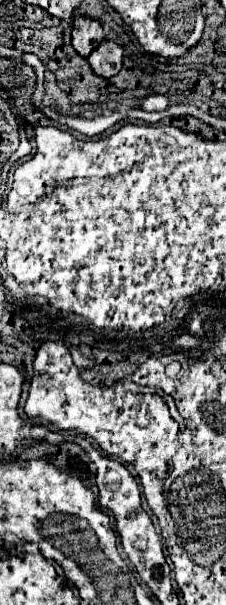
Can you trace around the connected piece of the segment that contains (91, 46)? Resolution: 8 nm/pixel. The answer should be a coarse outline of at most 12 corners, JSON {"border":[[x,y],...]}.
{"border":[[73,20],[73,48],[87,58],[105,38],[99,20]]}

